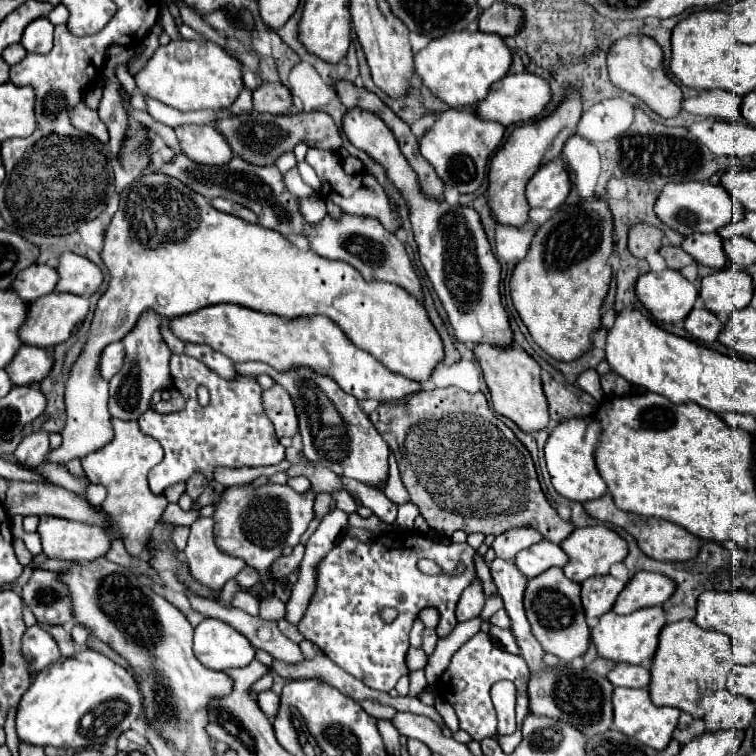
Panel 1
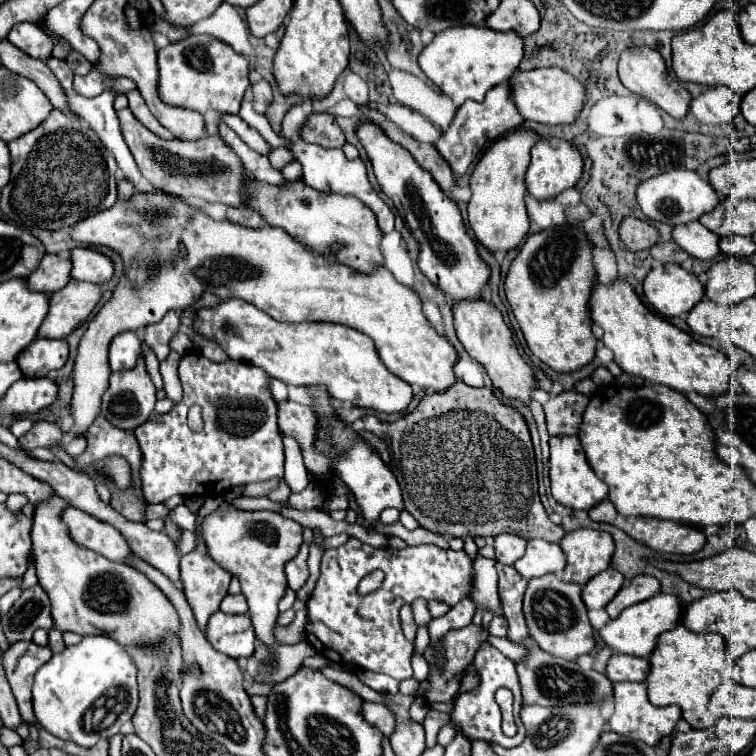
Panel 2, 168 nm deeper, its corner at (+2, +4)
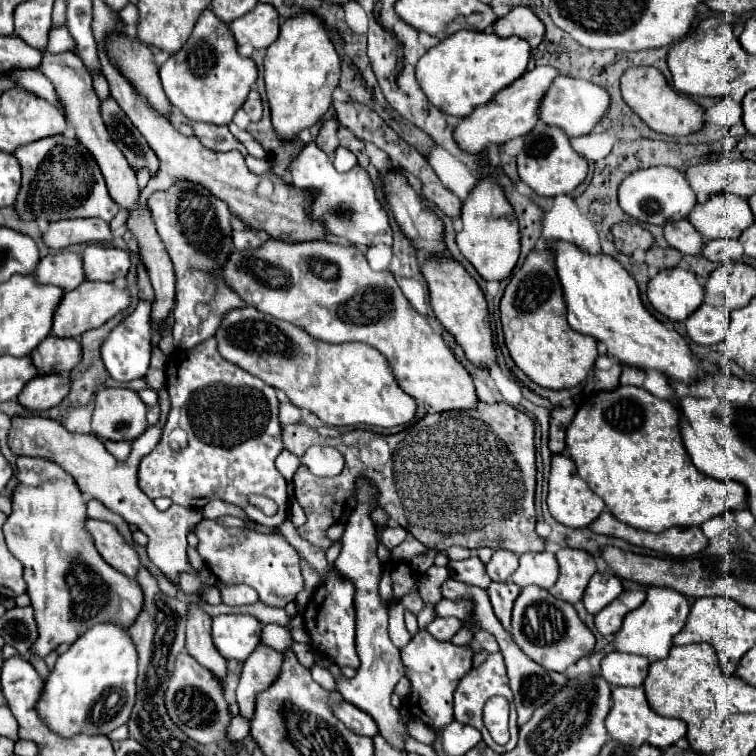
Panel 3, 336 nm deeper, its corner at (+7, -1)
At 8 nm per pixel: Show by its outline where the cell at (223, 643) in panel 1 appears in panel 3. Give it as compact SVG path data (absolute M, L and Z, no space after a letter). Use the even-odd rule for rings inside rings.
M248 614L216 616L212 620L212 640L226 660L244 662L260 640L262 624Z

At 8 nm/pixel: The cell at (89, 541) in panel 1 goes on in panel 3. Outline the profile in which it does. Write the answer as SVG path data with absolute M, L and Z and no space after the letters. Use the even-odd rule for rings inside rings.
M86 518L84 530L88 530L88 534L92 534L96 550L110 566L114 566L118 572L122 572L130 578L136 576L136 572L140 568L138 554L134 552L134 548L130 544L124 542L120 532L112 524Z

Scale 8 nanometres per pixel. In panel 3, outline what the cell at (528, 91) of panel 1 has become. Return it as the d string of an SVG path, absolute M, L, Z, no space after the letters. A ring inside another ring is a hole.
M560 74L552 80L548 94L544 94L544 98L540 100L538 118L542 122L546 122L548 126L560 126L570 138L576 138L576 136L588 134L592 130L592 126L608 110L608 104L610 104L610 96L604 88L600 88L592 82L586 82L586 80L576 80L576 78Z

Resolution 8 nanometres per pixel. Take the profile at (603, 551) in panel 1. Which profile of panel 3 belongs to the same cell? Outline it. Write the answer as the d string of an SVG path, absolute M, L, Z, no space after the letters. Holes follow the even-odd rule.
M560 548L556 558L560 564L560 576L558 582L550 588L550 594L558 600L576 604L582 600L582 594L592 574L596 572L596 562L590 552L578 548Z

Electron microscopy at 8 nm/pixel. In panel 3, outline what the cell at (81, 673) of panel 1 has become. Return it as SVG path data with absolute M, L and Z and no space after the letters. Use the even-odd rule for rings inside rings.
M104 622L104 624L96 624L92 626L86 634L82 634L64 654L58 656L54 670L48 674L42 694L38 698L36 710L40 720L56 734L60 734L62 738L70 738L76 734L90 734L90 736L98 736L98 734L108 734L110 730L122 726L128 722L134 700L136 700L136 648L128 636L128 630L112 624L112 622Z

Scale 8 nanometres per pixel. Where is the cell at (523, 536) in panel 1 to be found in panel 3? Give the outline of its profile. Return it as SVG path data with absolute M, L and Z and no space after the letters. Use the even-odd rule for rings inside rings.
M494 550L492 560L486 564L488 576L494 582L506 582L516 568L518 568L518 554L512 554L510 550Z

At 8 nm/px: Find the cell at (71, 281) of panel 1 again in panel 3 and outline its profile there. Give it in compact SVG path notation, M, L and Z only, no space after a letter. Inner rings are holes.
M92 244L82 252L82 266L86 280L112 282L120 276L126 276L130 270L130 256L118 248L98 248Z

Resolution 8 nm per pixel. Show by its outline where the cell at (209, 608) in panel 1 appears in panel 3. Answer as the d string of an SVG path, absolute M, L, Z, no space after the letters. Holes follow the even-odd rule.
M314 664L314 666L310 668L310 672L312 672L312 678L314 678L318 684L322 684L324 688L334 690L334 678L332 678L332 674L330 674L326 668Z

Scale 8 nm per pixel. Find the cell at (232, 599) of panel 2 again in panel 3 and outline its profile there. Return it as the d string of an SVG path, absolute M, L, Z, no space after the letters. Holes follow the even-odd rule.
M218 584L220 592L222 592L222 602L228 606L242 606L242 604L254 604L258 600L256 590L252 590L250 586L224 586Z

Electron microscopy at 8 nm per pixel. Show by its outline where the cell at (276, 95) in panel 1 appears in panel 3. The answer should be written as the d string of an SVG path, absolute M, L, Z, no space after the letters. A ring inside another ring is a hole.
M256 88L250 90L250 94L248 94L248 98L246 98L242 108L248 112L252 122L258 122L262 118L262 100L260 100L260 94L258 94Z

